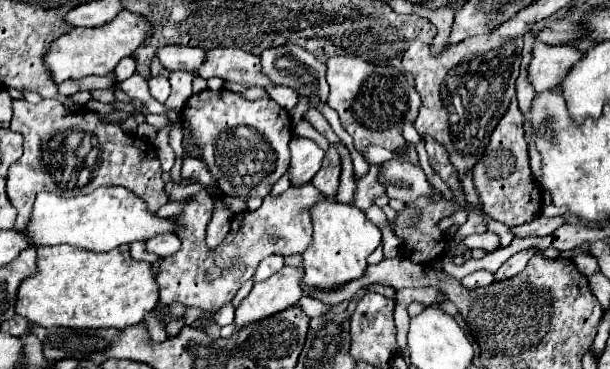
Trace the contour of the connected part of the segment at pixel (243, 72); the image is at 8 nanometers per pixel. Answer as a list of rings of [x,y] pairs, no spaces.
[[[216,47],[216,49],[210,49],[206,53],[206,61],[204,65],[200,67],[200,77],[204,79],[210,79],[210,77],[220,77],[224,81],[230,81],[230,83],[238,83],[238,85],[244,85],[244,87],[276,87],[276,83],[272,83],[260,69],[260,57],[258,55],[252,55],[252,53],[246,53],[242,51],[240,47]]]

